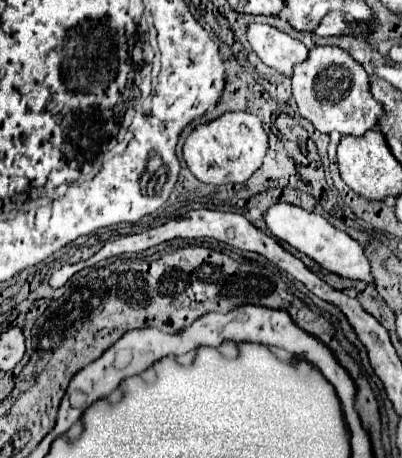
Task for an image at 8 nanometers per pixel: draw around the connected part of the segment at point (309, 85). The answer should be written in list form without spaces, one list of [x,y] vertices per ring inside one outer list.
[[[316,46],[316,48],[310,50],[308,62],[302,62],[294,70],[292,96],[294,96],[296,104],[298,104],[298,112],[302,114],[302,118],[310,120],[312,126],[322,134],[340,132],[340,134],[362,136],[366,130],[376,128],[378,118],[382,116],[382,106],[368,92],[368,72],[362,68],[362,64],[358,64],[354,58],[350,58],[338,46]]]

